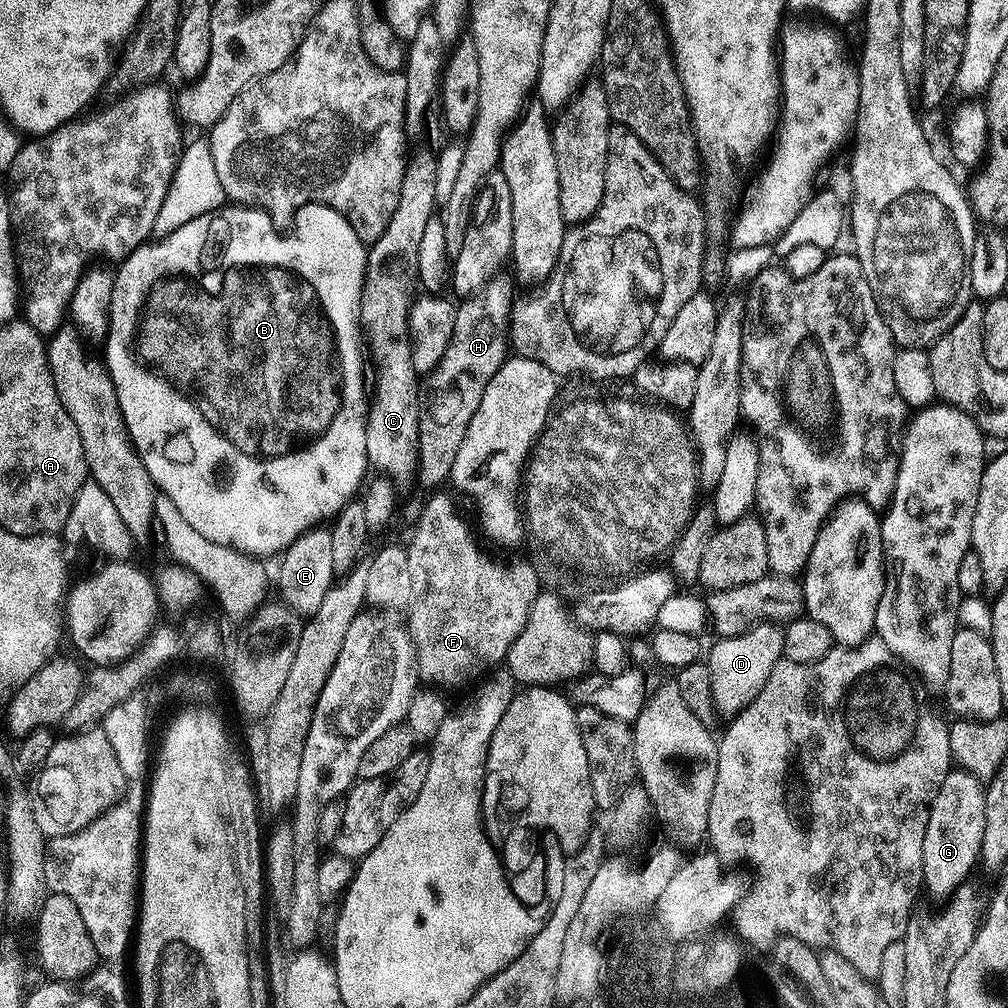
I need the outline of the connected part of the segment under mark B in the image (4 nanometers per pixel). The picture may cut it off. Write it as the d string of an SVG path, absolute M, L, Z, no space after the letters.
M321 204L299 208L287 234L281 234L262 210L225 206L209 217L186 222L186 226L174 230L174 234L161 236L155 242L157 244L141 244L119 261L117 268L120 269L115 269L112 277L114 294L110 298L108 338L102 344L102 360L114 382L124 429L128 431L128 439L140 455L152 483L163 496L174 502L179 513L190 522L191 529L198 530L203 538L218 546L232 548L245 557L275 557L303 532L321 522L331 521L357 495L369 475L367 472L370 472L366 454L369 402L366 395L366 352L362 347L360 327L366 245L338 210Z

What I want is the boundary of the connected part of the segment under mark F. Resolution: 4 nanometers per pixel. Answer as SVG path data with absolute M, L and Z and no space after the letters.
M444 490L433 491L429 496L432 497L425 502L424 509L416 520L412 541L407 541L406 544L410 579L414 581L414 594L406 623L416 647L419 679L425 685L449 690L448 688L460 688L471 680L479 681L485 674L505 663L514 638L518 638L518 634L522 634L522 626L526 626L530 606L542 591L542 584L530 561L495 560L494 557L487 556L480 549L471 526L460 517L455 502Z

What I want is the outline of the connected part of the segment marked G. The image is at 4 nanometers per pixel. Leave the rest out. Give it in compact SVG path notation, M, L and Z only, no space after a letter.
M963 770L948 773L930 806L930 822L926 822L926 842L922 844L924 863L923 887L939 898L951 896L952 891L972 872L981 859L982 834L986 830L985 785Z

